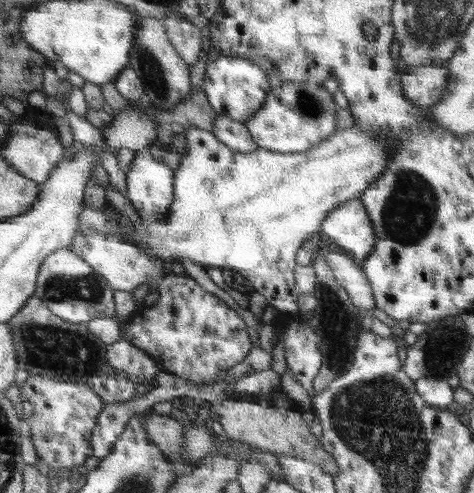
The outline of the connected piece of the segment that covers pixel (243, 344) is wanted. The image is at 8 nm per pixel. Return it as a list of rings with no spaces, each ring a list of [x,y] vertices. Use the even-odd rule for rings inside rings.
[[[168,272],[155,288],[159,292],[156,304],[141,308],[130,320],[120,323],[120,339],[127,340],[136,348],[141,349],[152,360],[157,361],[163,371],[176,374],[176,376],[186,378],[196,384],[222,381],[231,368],[245,360],[245,356],[249,354],[250,346],[252,346],[250,336],[246,332],[247,325],[220,298],[202,290],[192,277],[175,275],[172,272]]]

